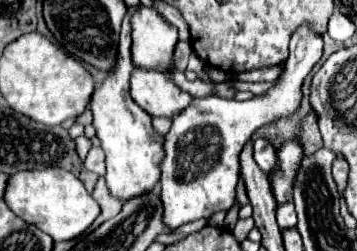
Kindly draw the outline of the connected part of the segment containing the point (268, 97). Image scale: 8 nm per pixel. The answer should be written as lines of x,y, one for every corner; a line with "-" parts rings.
302,24
290,40
290,56
278,78
278,84
264,96
246,102
224,100
218,96
196,98
186,112
172,120
172,128
164,140
164,158
160,162
162,184
162,222
174,230
198,218
210,218
220,210
230,210
236,202
236,184
240,178
238,154
250,136
264,124
292,114
300,106
300,86
306,74
322,58
322,36
310,26

